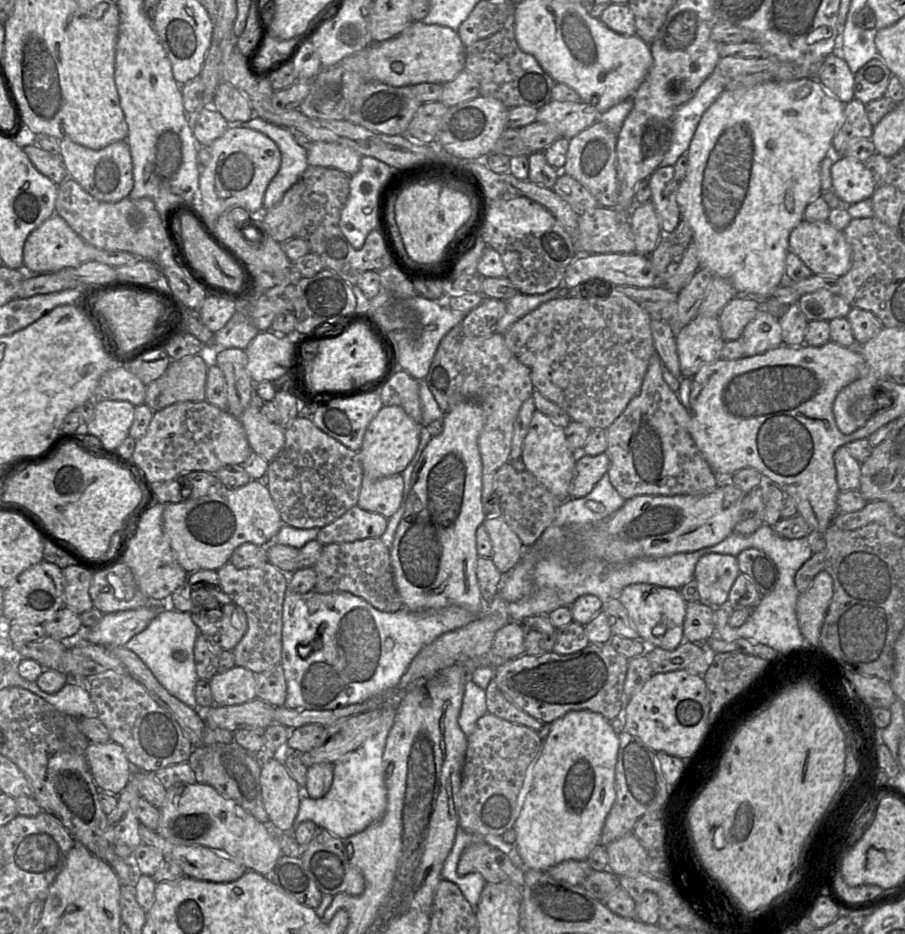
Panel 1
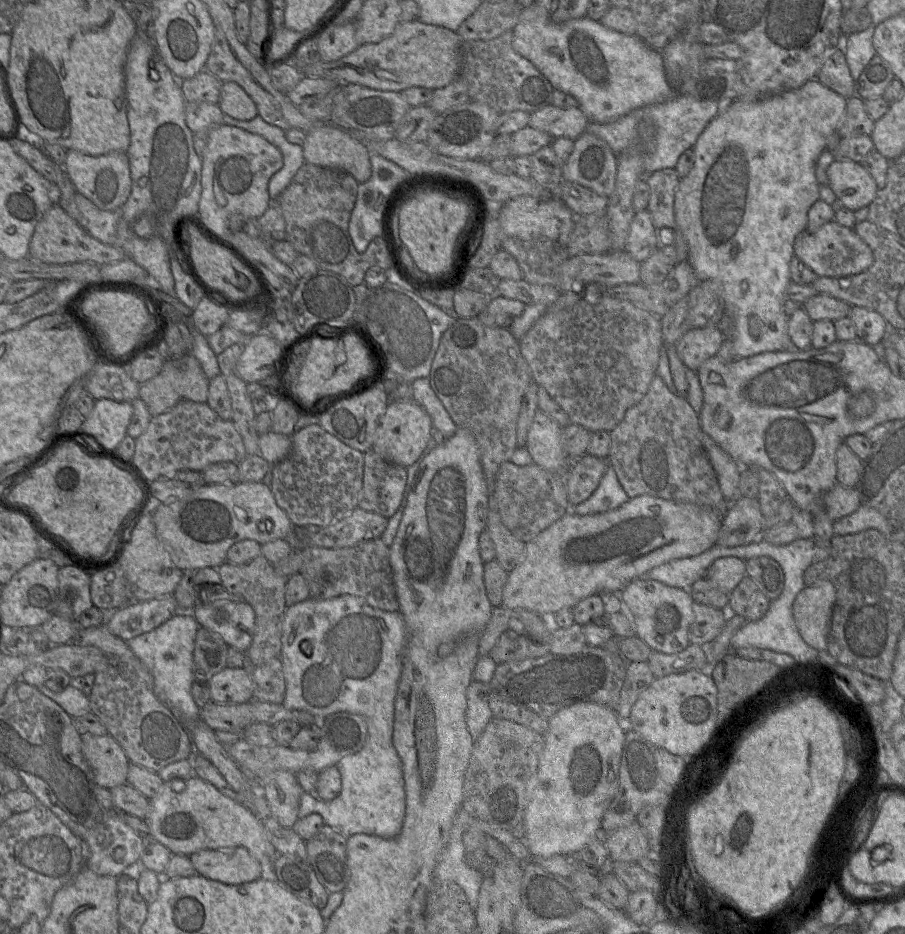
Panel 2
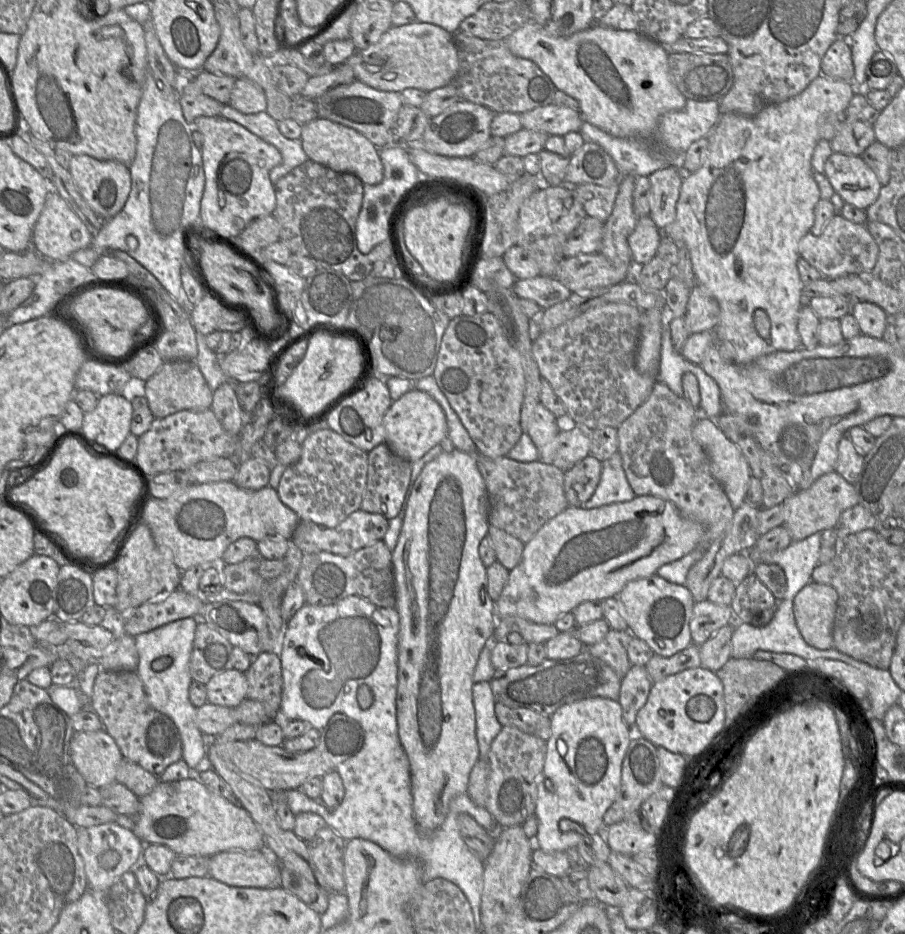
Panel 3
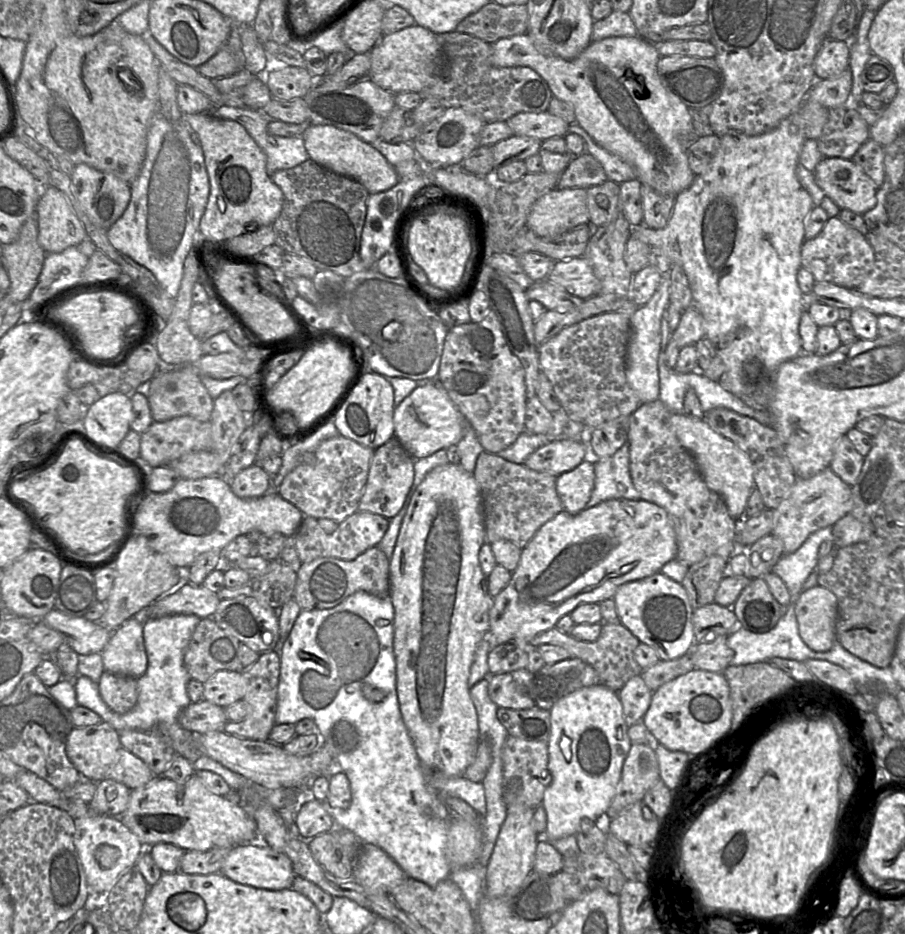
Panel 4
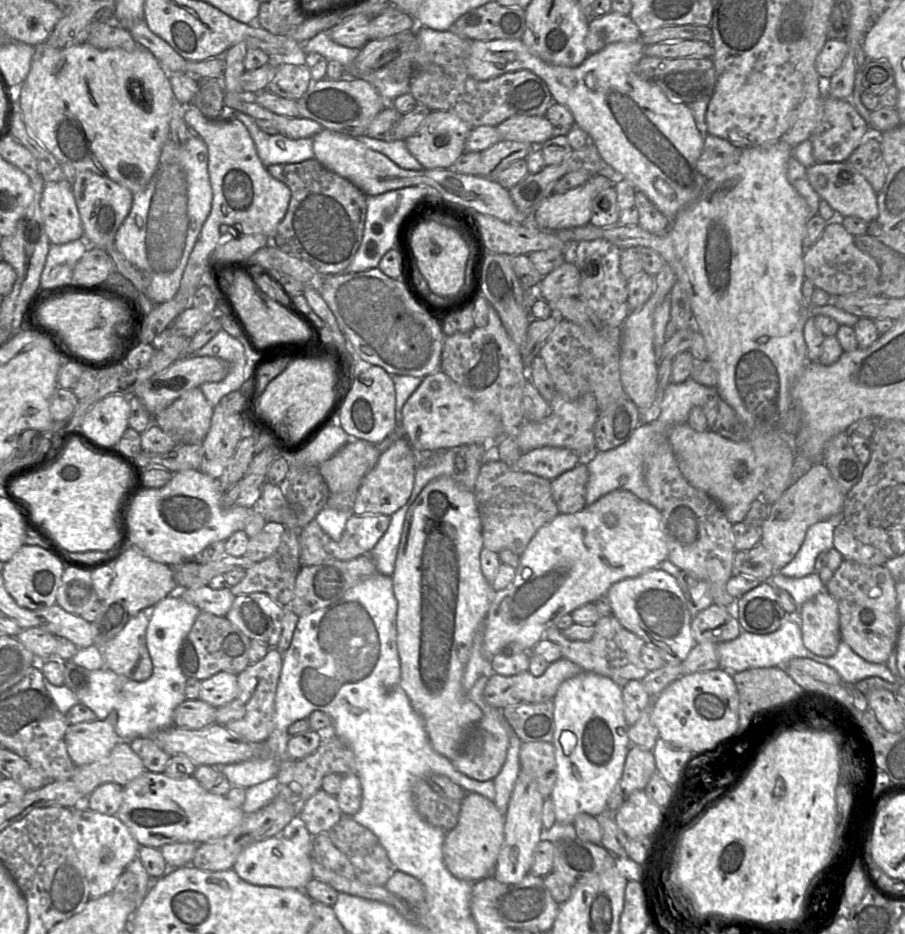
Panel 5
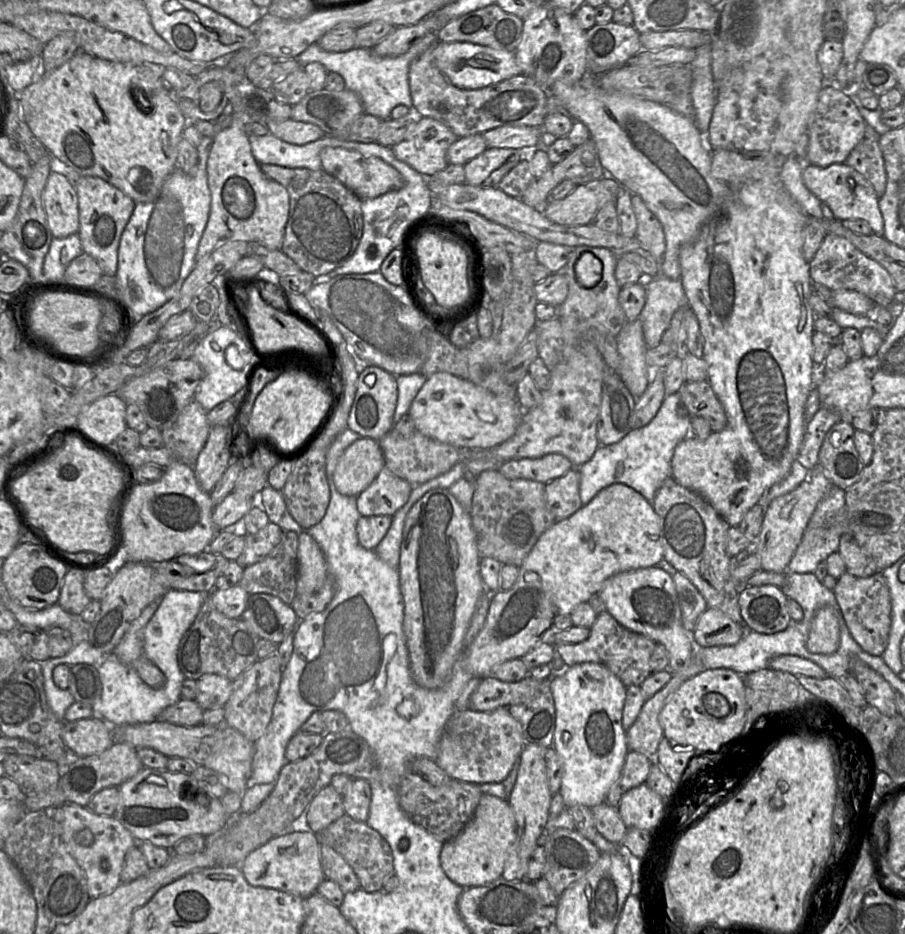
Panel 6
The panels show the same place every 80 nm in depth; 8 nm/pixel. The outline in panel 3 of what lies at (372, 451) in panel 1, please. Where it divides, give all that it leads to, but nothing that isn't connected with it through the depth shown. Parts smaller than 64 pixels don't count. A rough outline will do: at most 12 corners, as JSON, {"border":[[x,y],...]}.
{"border":[[412,389],[383,418],[385,444],[411,464],[447,437],[441,406]]}

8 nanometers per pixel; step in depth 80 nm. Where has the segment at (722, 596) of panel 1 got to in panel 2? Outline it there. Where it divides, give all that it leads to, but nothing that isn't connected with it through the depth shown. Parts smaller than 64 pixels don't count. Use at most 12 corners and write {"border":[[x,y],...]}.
{"border":[[721,557],[709,566],[707,578],[731,594],[746,576],[746,563]]}

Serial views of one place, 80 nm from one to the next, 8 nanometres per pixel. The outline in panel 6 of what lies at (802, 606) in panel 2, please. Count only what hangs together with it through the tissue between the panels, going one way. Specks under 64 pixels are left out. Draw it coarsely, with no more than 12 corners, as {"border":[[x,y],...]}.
{"border":[[824,606],[811,621],[806,648],[839,647],[839,609]]}

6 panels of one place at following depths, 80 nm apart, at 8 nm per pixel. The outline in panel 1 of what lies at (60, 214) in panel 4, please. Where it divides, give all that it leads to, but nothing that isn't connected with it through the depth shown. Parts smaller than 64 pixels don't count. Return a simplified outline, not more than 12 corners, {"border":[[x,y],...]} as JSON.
{"border":[[57,213],[29,234],[28,274],[138,259],[87,243]]}

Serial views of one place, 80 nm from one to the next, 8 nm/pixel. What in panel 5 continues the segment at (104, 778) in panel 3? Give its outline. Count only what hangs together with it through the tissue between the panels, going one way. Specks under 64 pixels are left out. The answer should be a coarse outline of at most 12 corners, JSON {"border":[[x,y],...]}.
{"border":[[106,719],[71,724],[76,766],[106,758],[121,741]]}

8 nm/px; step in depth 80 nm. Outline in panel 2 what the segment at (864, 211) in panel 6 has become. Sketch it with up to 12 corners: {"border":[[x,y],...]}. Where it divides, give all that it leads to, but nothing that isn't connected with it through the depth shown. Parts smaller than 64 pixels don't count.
{"border":[[835,160],[827,176],[836,197],[853,212],[878,191],[851,160]]}

